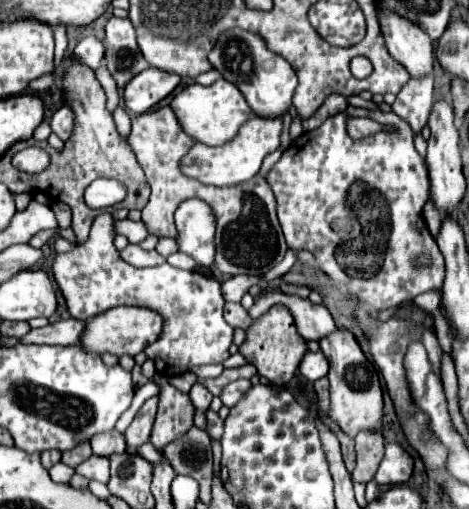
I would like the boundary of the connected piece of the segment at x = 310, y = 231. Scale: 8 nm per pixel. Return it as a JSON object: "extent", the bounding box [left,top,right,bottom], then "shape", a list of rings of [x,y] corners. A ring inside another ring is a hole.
{"extent":[266,106,444,312],"shape":[[[348,106],[346,112],[330,116],[322,126],[316,130],[304,132],[296,138],[282,154],[280,162],[266,174],[266,182],[270,184],[276,202],[278,202],[278,220],[282,232],[286,236],[286,244],[290,248],[310,250],[322,272],[328,274],[338,286],[346,288],[348,292],[356,294],[362,302],[366,302],[372,310],[380,312],[390,306],[398,306],[404,300],[414,300],[418,294],[428,292],[432,288],[442,288],[444,282],[444,258],[438,250],[436,240],[426,230],[422,208],[428,202],[428,170],[424,158],[414,148],[414,132],[402,118],[394,112],[372,112],[366,108]],[[350,118],[372,118],[380,124],[394,124],[398,128],[396,134],[378,132],[366,138],[354,140],[346,132],[346,122]],[[370,190],[380,192],[382,200],[370,200]],[[354,216],[350,228],[344,230],[342,236],[342,218]],[[408,250],[422,250],[428,252],[432,258],[430,268],[414,268],[410,262],[412,252]]]}

